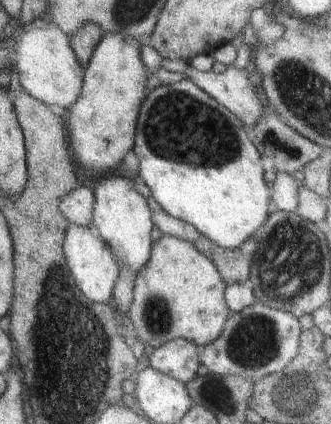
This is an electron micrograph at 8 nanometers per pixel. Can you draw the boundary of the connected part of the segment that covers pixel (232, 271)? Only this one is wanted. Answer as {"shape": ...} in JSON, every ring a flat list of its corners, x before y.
{"shape":[[254,234,240,246,235,249,224,249,218,247,210,239,198,238,194,242,194,248,199,250,204,256,207,256,215,264,222,280,225,284,243,283,248,284,250,278,250,262,256,252,258,234]]}

